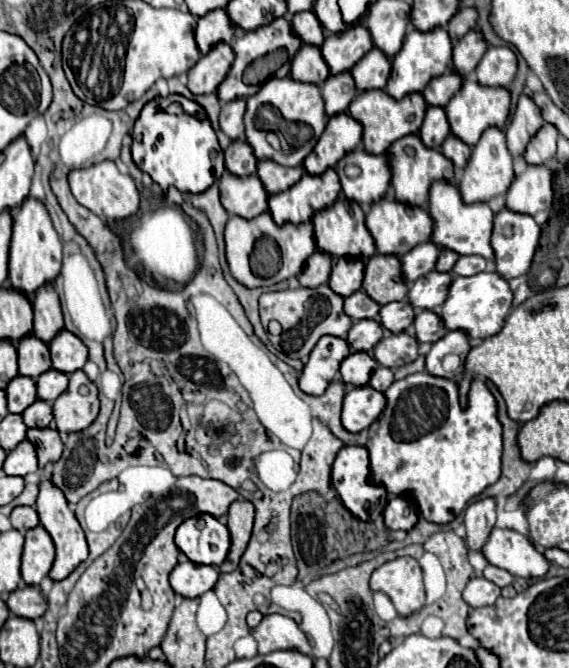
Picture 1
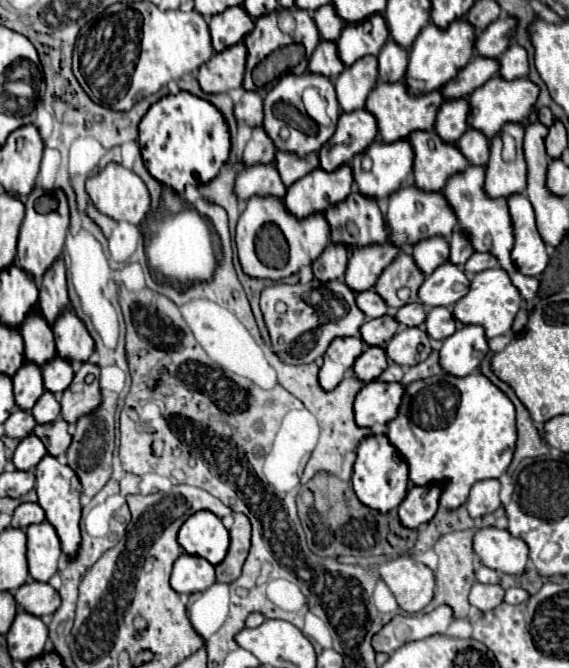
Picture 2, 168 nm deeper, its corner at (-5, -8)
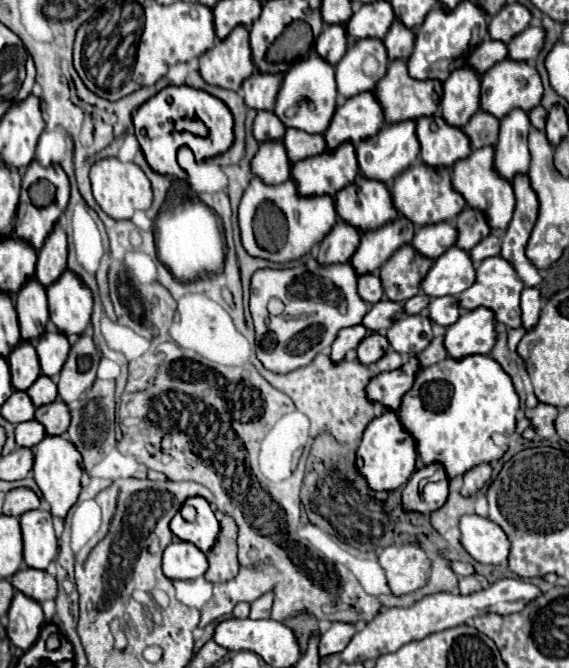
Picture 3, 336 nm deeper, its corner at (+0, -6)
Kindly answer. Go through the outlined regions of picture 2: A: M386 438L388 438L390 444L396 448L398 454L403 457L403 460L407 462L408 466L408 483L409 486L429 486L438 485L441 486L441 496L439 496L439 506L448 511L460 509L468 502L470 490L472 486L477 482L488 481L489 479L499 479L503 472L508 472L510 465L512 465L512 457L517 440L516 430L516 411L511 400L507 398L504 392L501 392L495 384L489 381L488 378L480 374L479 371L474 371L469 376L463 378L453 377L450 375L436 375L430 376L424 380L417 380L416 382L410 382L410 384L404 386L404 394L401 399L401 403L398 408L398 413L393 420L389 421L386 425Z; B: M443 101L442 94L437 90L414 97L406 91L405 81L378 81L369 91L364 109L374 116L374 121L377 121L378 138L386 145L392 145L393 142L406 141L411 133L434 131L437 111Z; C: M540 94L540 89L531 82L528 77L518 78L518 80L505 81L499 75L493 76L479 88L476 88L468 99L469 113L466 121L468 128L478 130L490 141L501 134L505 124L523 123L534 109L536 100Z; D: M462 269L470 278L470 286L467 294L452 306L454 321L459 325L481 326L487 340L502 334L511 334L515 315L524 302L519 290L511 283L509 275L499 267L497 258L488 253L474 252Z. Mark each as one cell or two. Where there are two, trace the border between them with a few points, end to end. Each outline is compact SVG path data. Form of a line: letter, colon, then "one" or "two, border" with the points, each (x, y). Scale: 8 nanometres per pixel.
A: one
B: one
C: one
D: two, border (499, 267), (483, 269), (475, 273), (471, 278)

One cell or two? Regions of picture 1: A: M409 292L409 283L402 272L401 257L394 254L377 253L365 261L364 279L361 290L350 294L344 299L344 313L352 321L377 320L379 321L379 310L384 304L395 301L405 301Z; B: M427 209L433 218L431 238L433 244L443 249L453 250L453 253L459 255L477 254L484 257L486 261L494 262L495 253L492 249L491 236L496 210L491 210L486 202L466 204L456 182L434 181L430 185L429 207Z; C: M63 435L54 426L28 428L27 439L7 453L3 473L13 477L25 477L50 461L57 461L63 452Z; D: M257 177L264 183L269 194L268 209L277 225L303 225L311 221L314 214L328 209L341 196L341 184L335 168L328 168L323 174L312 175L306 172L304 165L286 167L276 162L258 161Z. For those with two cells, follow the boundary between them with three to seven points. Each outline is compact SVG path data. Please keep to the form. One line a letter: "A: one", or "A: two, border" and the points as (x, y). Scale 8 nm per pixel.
A: two, border (361, 289), (371, 297), (381, 305)
B: one
C: two, border (26, 439), (36, 448), (39, 467)
D: two, border (307, 173), (286, 189), (269, 195)

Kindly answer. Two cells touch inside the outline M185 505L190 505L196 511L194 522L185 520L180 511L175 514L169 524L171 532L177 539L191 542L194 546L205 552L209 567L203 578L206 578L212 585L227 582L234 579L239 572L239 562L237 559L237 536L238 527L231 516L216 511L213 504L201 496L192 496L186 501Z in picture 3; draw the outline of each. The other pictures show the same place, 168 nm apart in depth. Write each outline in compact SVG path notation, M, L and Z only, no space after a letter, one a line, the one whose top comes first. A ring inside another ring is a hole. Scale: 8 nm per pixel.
M192 496L186 499L184 504L194 508L196 519L194 522L189 522L179 511L173 516L169 528L177 539L191 542L202 552L208 552L209 548L216 543L220 531L220 524L215 515L216 510L213 504L208 503L201 496Z
M216 511L220 531L216 543L205 552L209 567L203 578L212 585L234 579L239 572L237 559L238 527L231 516Z

